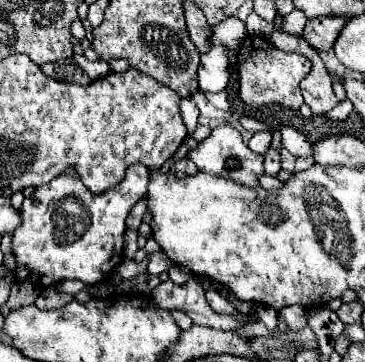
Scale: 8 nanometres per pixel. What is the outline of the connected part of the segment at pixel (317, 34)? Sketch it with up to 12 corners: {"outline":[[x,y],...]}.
{"outline":[[345,17],[307,21],[303,39],[319,49],[333,47]]}

